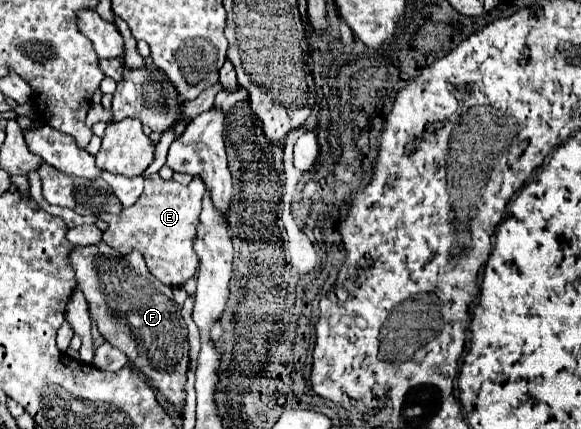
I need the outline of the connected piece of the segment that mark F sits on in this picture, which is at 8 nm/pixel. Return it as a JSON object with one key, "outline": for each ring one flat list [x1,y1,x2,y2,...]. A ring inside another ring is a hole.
{"outline":[[105,242,97,246,77,246,71,254,71,264,75,268,77,286,89,302,89,314,97,322,101,336,125,352,129,362,181,410,185,406,183,386,189,366,189,340,181,308,173,300,169,286,149,274,139,252,121,256]]}

